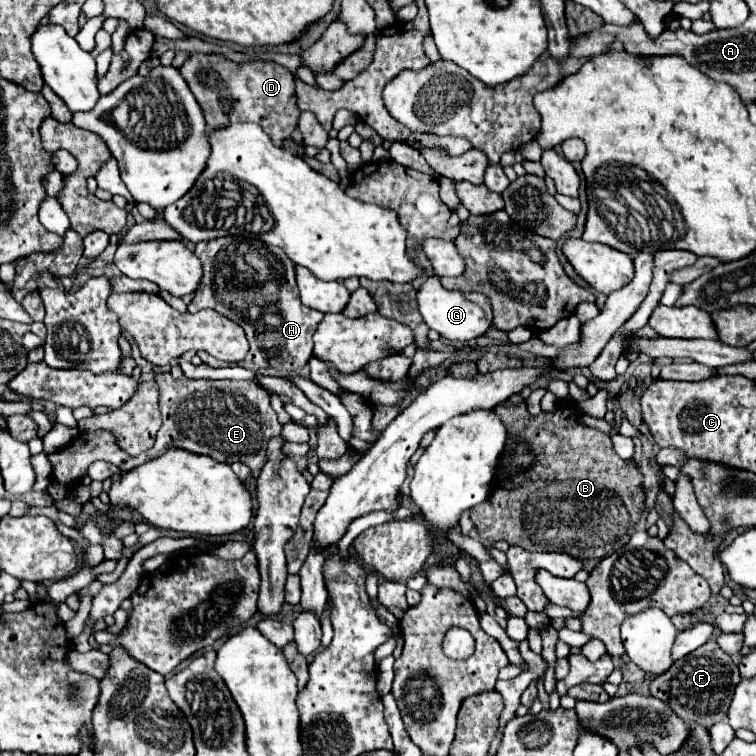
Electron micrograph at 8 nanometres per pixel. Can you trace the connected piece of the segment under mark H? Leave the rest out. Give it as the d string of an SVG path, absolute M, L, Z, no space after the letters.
M240 237L200 241L194 253L202 263L204 275L188 311L214 309L244 327L250 349L238 363L240 367L250 371L276 367L290 375L298 373L312 357L312 335L324 315L300 303L294 275L296 265L286 253L262 241Z

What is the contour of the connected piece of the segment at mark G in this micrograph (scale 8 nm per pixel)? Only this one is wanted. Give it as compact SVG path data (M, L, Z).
M426 279L418 289L418 307L426 325L440 333L448 341L470 341L486 333L492 323L492 307L486 295L448 291L440 285L440 279Z

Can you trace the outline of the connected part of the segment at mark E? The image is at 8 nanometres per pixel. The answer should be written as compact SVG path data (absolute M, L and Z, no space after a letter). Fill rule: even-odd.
M158 373L156 383L160 385L160 411L162 411L162 427L156 435L154 447L146 453L146 459L154 459L166 453L172 445L184 451L192 451L196 455L210 455L216 461L232 465L234 461L242 461L250 469L262 469L266 463L266 445L270 437L282 431L276 411L270 405L268 393L250 381L210 381L210 379L172 379L170 373Z

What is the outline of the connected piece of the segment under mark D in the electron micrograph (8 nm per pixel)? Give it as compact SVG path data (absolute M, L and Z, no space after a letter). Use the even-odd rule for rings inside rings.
M194 55L180 67L180 75L200 103L210 131L250 121L260 125L270 135L272 143L282 145L282 141L296 129L300 115L294 95L294 75L272 61L248 61L236 63L236 77L232 79L228 77L228 65L232 63L220 55Z

